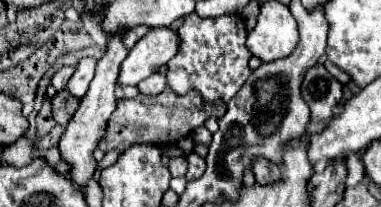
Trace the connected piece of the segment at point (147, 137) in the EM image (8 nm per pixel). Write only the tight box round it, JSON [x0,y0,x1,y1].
[98,87,226,153]

